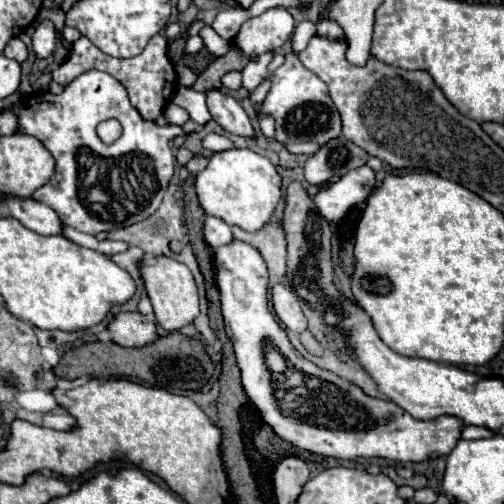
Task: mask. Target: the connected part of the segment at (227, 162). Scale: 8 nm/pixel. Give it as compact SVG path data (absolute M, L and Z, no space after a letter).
M232 148L216 152L206 170L196 176L196 194L208 216L218 216L230 226L240 226L246 232L256 232L268 224L276 204L282 198L282 176L278 168L262 154L252 150Z

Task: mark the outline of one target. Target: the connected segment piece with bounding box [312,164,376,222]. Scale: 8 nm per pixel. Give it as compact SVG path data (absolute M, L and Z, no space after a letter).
M366 164L346 172L340 180L324 184L312 198L328 222L338 222L352 206L364 202L376 184L374 170Z

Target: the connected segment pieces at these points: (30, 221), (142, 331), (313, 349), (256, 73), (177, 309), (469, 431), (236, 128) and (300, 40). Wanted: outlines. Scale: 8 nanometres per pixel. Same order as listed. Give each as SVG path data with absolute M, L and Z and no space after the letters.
M6 198L6 204L10 208L10 214L20 220L26 228L44 234L44 236L62 236L64 224L60 216L42 202L36 202L32 198Z
M118 312L108 322L108 332L120 346L142 346L156 340L156 326L148 322L140 312Z
M306 330L306 332L302 332L300 334L300 342L302 342L302 346L310 352L310 354L314 354L314 356L322 356L324 354L324 348L322 348L322 344Z
M266 52L258 60L250 60L250 64L242 70L242 76L244 76L244 84L242 86L248 92L254 92L264 82L264 78L268 76L268 62L270 60L272 60L272 54Z
M156 256L156 264L138 264L142 280L144 280L144 288L146 294L152 302L154 314L158 324L166 330L166 332L174 332L180 330L182 326L190 324L196 316L198 316L198 292L196 292L196 282L190 274L190 270L168 256Z
M466 426L466 428L462 430L462 438L466 438L466 440L490 438L490 436L494 436L494 432L488 430L488 428L482 428L482 426Z
M212 88L212 90L206 90L206 104L212 114L212 120L216 120L224 130L238 134L238 136L250 136L250 138L254 136L250 118L242 110L238 100Z
M300 22L300 24L296 26L296 30L294 30L294 36L292 36L292 48L294 48L294 52L296 52L296 54L302 52L304 46L308 44L308 40L310 40L314 34L316 34L314 22Z

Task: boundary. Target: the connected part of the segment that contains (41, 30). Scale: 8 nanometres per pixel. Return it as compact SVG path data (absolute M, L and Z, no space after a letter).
M42 20L32 36L32 48L38 58L48 58L53 53L57 41L58 34L54 24L50 20Z

